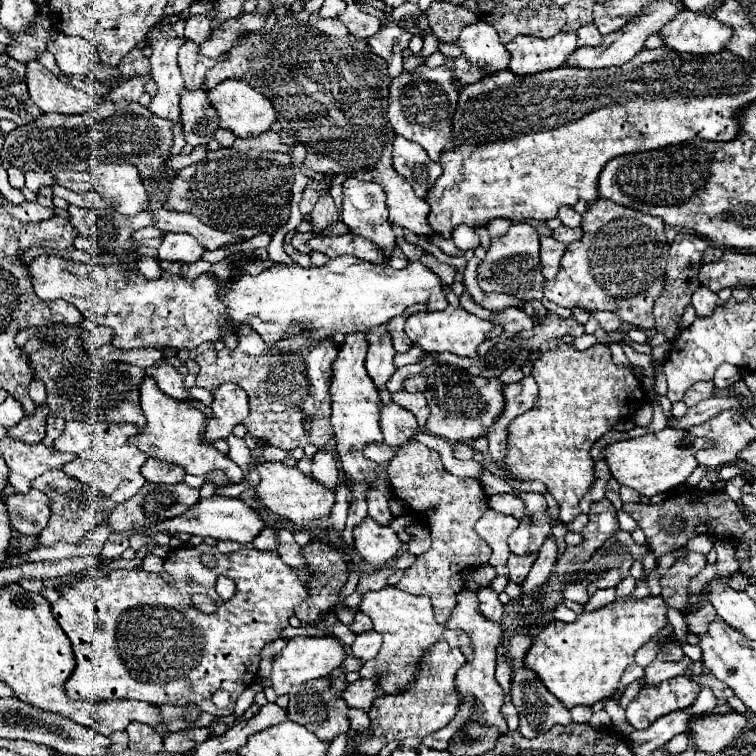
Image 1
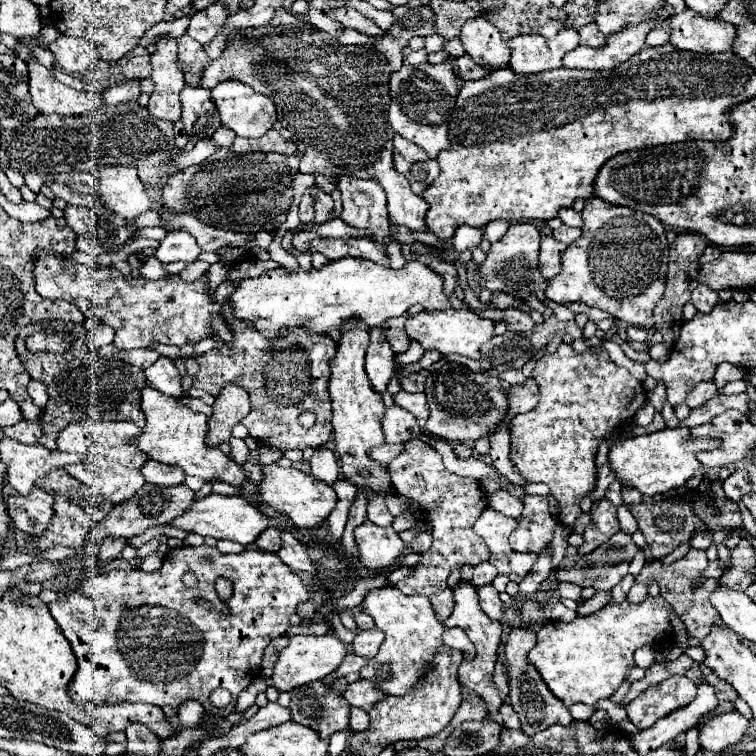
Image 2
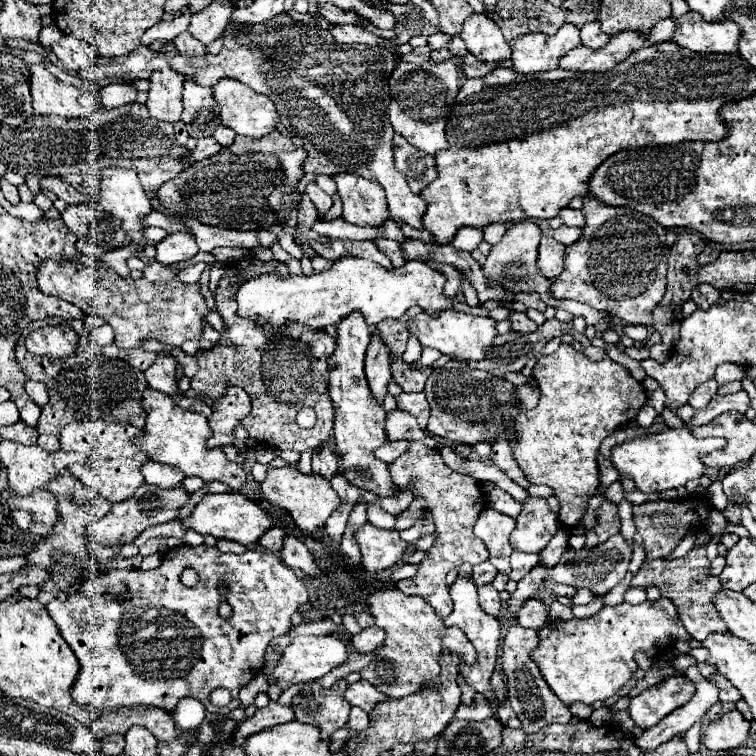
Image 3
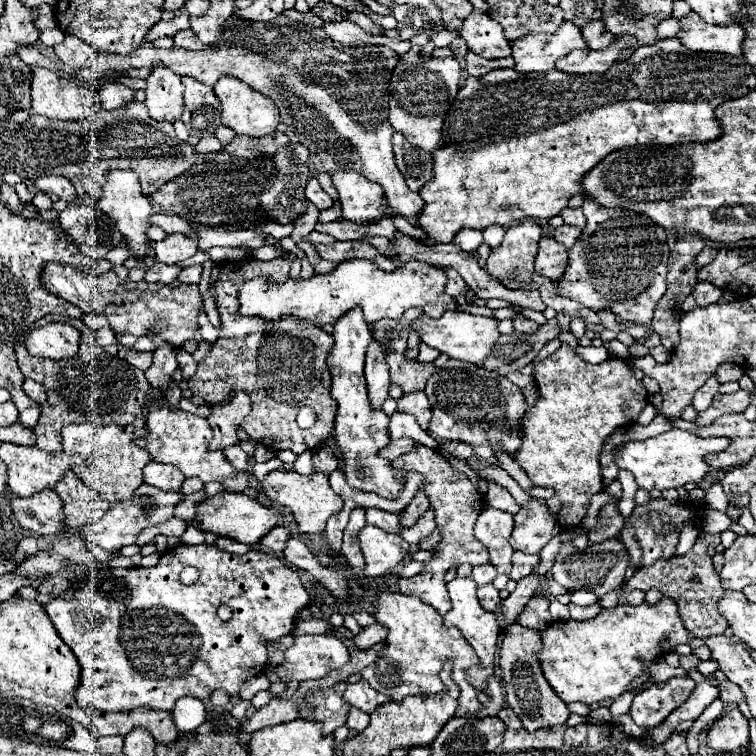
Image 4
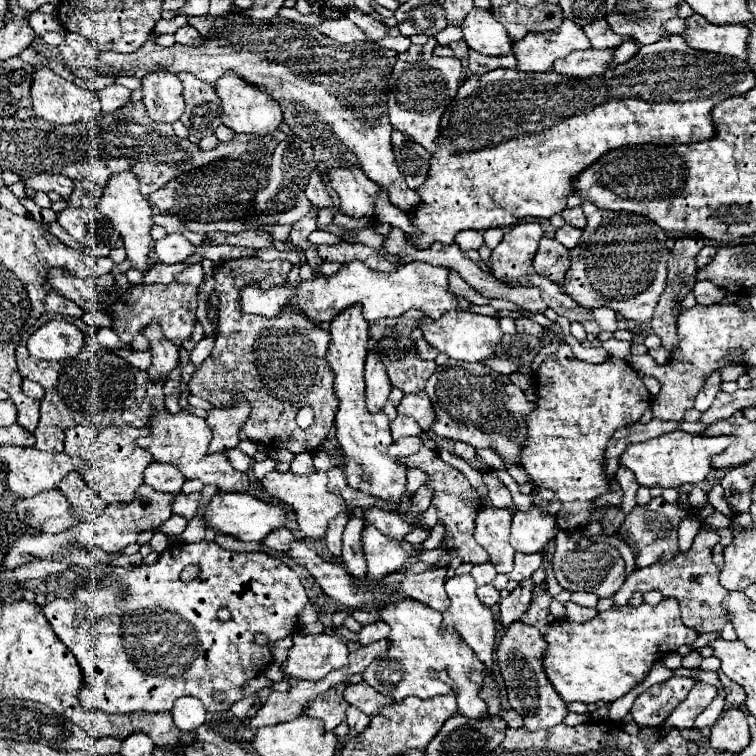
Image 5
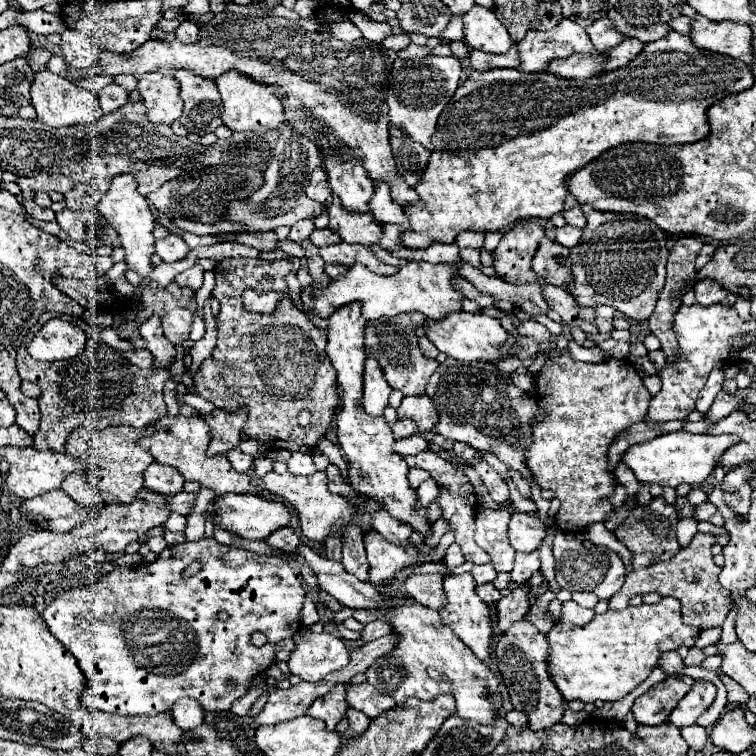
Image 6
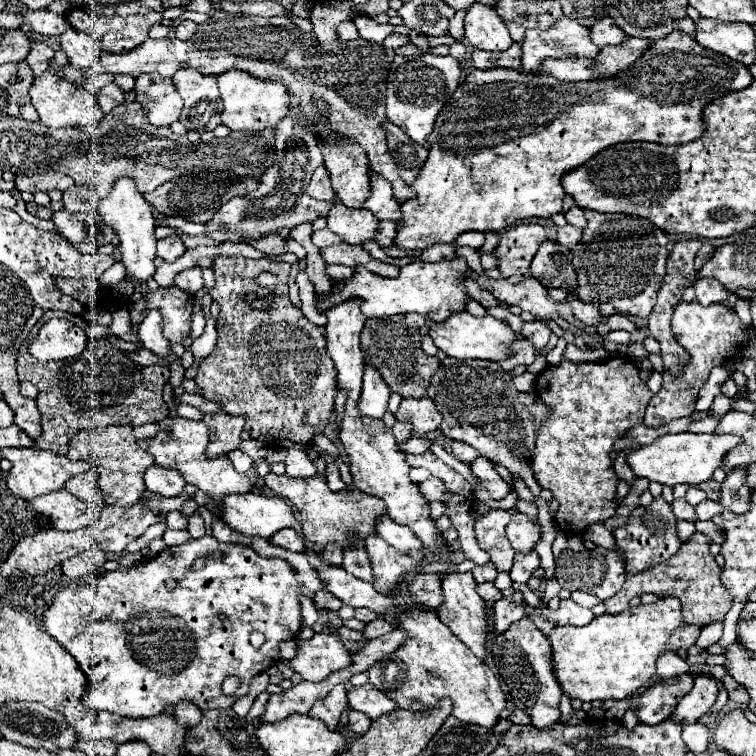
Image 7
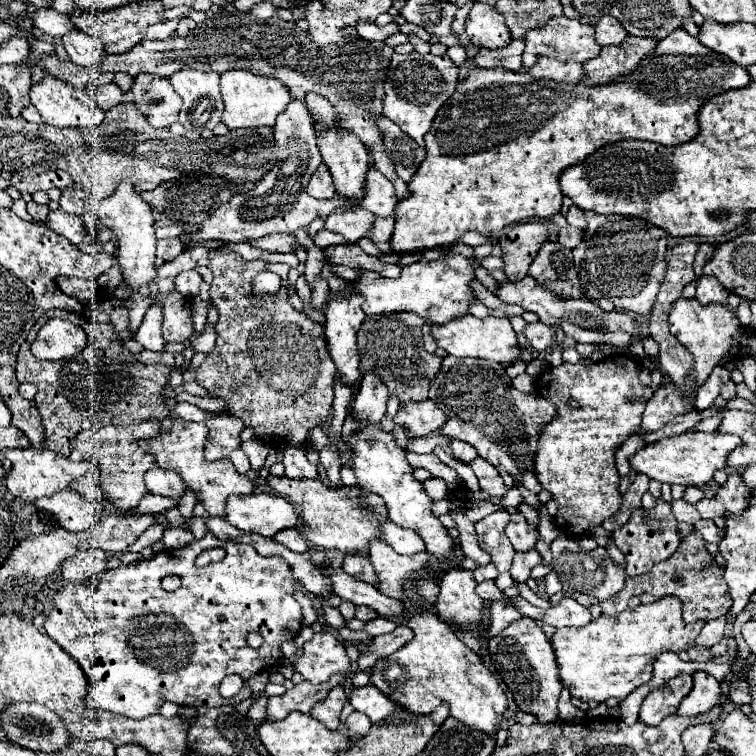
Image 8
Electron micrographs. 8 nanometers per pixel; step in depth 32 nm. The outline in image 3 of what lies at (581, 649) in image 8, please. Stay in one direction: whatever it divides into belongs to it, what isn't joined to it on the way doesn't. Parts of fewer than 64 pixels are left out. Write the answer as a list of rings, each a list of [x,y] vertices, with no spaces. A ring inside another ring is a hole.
[[[658,598],[654,602],[646,600],[636,606],[628,602],[604,606],[590,618],[574,618],[568,622],[554,620],[538,630],[538,638],[540,644],[532,652],[532,660],[538,664],[550,690],[566,706],[574,702],[594,704],[612,698],[632,678],[634,670],[638,670],[638,664],[634,662],[636,650],[658,656],[680,638],[690,640],[668,598]]]

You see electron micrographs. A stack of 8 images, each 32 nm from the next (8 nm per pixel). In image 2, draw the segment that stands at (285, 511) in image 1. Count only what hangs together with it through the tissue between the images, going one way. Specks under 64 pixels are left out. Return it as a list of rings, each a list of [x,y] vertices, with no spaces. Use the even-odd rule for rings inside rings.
[[[268,464],[262,466],[262,482],[258,484],[258,490],[262,494],[264,504],[274,508],[280,514],[286,514],[298,528],[314,528],[322,524],[332,508],[336,506],[336,492],[334,488],[326,486],[320,480],[314,480],[314,476],[308,476],[300,472],[298,468],[282,468],[278,464]]]

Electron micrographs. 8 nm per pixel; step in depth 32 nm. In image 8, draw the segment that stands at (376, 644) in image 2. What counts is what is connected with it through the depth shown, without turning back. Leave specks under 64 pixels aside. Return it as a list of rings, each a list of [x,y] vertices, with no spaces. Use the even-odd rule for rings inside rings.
[[[378,616],[378,618],[370,620],[370,622],[366,624],[366,628],[364,628],[364,630],[366,630],[372,638],[376,638],[376,636],[380,636],[380,634],[388,634],[388,632],[392,632],[394,628],[396,628],[396,624],[394,624],[392,620]]]

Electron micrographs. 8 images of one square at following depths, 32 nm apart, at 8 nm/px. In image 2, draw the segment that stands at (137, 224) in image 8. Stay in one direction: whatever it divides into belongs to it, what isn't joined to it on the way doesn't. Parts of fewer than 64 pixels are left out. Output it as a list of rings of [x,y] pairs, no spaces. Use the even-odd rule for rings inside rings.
[[[100,166],[98,194],[106,208],[132,222],[138,214],[150,210],[150,198],[132,166]]]

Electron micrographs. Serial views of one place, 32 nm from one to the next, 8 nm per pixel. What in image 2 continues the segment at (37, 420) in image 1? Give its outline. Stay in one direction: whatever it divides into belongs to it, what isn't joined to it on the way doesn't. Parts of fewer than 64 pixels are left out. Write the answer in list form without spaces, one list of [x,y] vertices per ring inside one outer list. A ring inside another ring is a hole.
[[[38,416],[36,420],[20,420],[18,424],[4,428],[4,436],[20,440],[24,444],[36,444],[42,436],[42,418]]]

